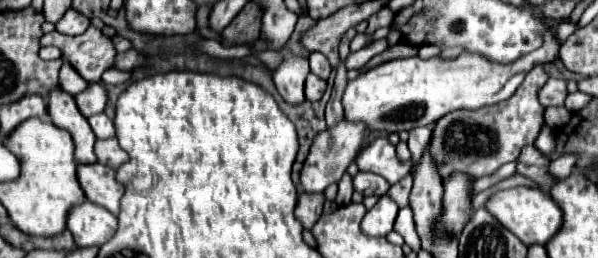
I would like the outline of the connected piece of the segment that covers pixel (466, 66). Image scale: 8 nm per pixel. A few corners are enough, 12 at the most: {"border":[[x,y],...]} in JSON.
{"border":[[554,30],[502,66],[480,54],[384,62],[350,80],[344,116],[368,130],[434,126],[508,100]]}

